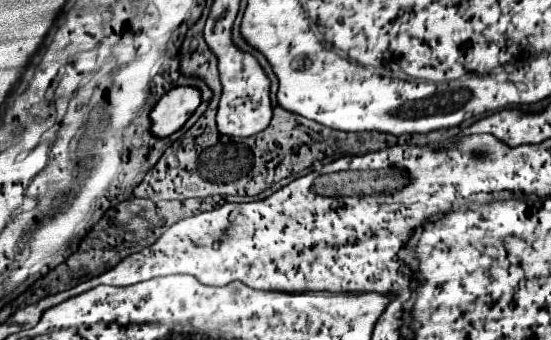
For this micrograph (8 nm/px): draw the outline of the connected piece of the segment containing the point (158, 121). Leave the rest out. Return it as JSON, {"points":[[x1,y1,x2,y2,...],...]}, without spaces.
{"points":[[173,87,167,91,151,111,151,131,157,137,169,137,179,131,185,121,201,105,201,91,197,87]]}

